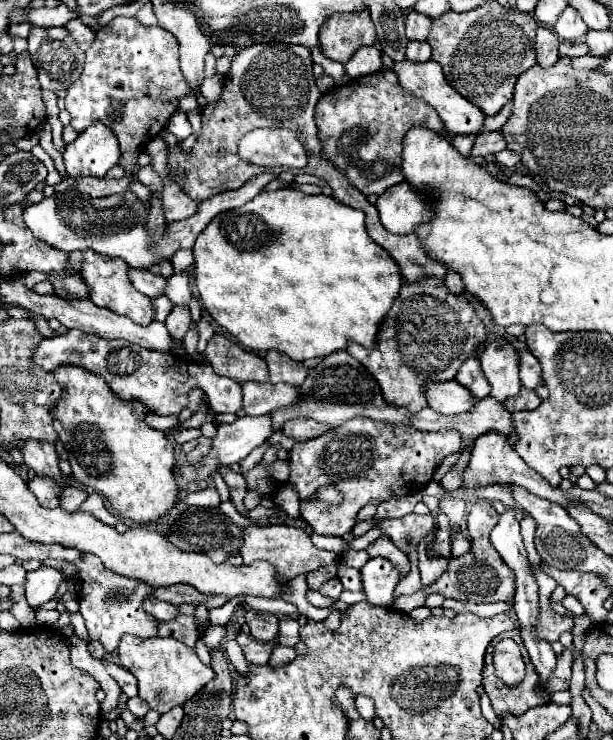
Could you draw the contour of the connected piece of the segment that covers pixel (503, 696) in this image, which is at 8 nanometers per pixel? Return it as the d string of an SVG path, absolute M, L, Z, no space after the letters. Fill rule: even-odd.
M511 630L501 633L489 645L487 655L485 655L485 667L483 667L483 687L491 699L491 705L497 713L497 717L503 717L507 713L513 715L523 715L527 709L537 707L537 705L545 705L543 699L539 699L539 695L535 695L535 683L539 683L539 677L535 675L535 667L531 667L527 649L525 649L519 630ZM511 637L519 645L523 660L526 665L526 675L523 683L509 687L505 685L501 679L497 679L495 669L493 669L493 649L496 642Z

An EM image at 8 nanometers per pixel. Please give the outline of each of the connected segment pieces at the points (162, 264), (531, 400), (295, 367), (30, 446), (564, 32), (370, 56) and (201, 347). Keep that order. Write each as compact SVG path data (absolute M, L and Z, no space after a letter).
M163 259L149 269L152 273L156 275L161 275L162 277L168 278L173 274L173 267L170 260Z
M521 389L521 393L517 395L517 399L507 399L503 401L503 405L507 407L509 413L515 413L515 411L525 411L525 409L535 409L539 407L541 399L537 397L535 391L527 391L527 389Z
M269 351L265 361L269 367L271 383L287 383L287 385L299 387L307 375L307 369L303 363L291 361L291 359L287 359L287 355L283 355L279 351Z
M27 439L23 447L19 447L23 461L27 467L31 467L37 475L47 475L53 477L61 487L65 487L61 473L59 473L59 461L57 461L57 451L53 443L39 443L33 439Z
M569 5L569 7L565 7L565 11L559 15L553 31L555 31L555 35L557 35L559 39L577 41L577 39L581 39L581 37L589 31L589 27L583 23L579 11L575 11L575 7Z
M371 45L371 47L361 47L359 51L355 51L355 55L351 55L351 59L345 65L345 73L357 79L363 75L377 73L381 71L381 67L383 67L381 51L375 45Z
M201 317L199 325L197 325L197 331L199 331L199 343L197 343L197 351L199 351L199 353L203 353L203 351L205 351L207 341L213 337L213 327L211 327L211 323L209 323L207 319L203 319L203 317Z

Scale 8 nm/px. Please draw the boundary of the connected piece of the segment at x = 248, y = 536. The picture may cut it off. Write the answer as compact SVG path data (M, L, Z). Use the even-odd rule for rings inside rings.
M249 525L249 527L243 527L243 543L239 547L239 555L243 557L245 565L251 565L257 559L269 561L271 565L277 567L279 579L283 579L283 581L289 581L301 573L307 575L307 573L311 573L323 565L331 565L335 561L335 553L317 549L303 529L289 527L289 525L269 525L269 527Z

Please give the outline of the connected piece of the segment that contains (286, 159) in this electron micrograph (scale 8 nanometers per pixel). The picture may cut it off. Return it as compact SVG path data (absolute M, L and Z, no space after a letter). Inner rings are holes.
M253 129L239 141L239 157L259 167L305 167L305 147L293 131Z

